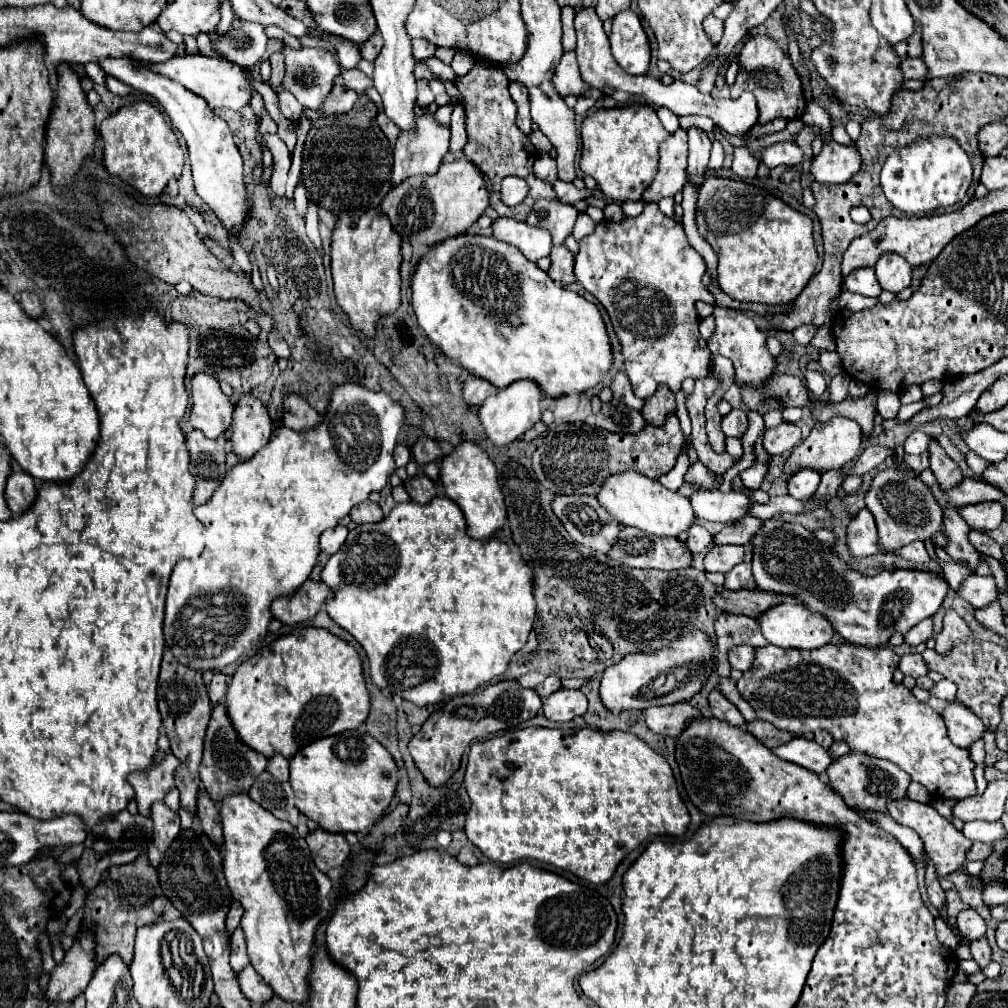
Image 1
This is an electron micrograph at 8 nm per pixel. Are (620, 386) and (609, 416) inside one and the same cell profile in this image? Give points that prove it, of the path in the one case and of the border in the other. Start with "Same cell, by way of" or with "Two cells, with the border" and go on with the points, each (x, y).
Two cells, with the border (614, 398), (622, 401), (622, 403), (625, 403), (626, 405), (628, 405), (628, 407), (636, 409), (636, 411), (642, 412)

